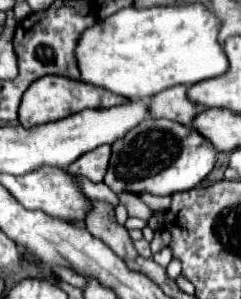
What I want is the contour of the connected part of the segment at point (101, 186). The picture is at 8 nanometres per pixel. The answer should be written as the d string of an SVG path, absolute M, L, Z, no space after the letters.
M71 174L76 181L79 182L81 190L86 196L92 199L105 200L111 202L115 208L119 204L119 199L117 195L104 183L93 183L85 177L77 174Z

